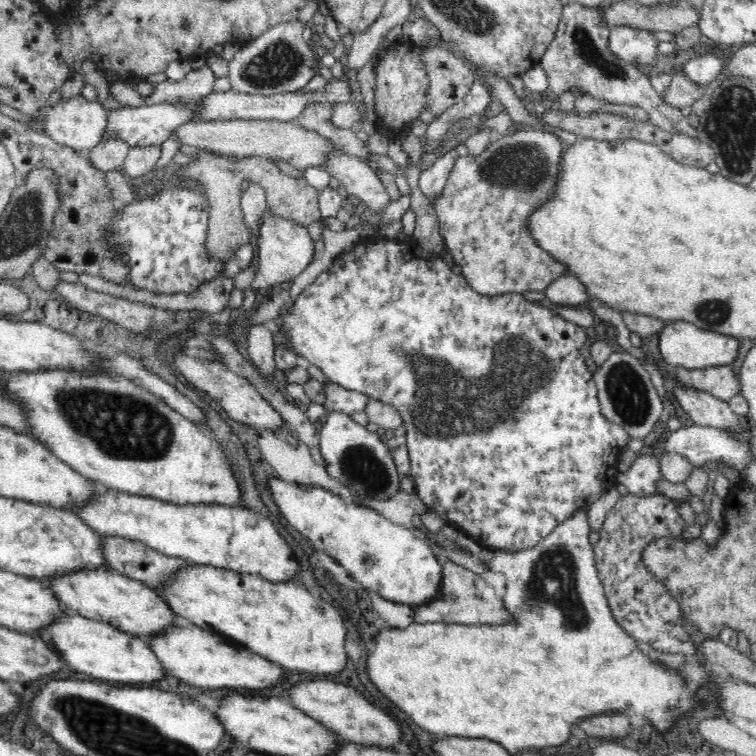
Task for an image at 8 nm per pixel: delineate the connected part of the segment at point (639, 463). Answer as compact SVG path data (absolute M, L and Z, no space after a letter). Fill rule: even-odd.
M644 450L644 455L637 458L628 471L621 474L629 495L647 497L657 495L656 482L663 478L659 467L660 453L655 455L651 450Z

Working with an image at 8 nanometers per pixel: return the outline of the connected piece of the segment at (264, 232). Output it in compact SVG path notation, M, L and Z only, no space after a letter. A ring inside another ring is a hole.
M264 212L260 240L258 240L258 268L250 288L257 293L259 298L270 295L271 287L280 283L286 286L298 274L302 274L310 262L314 261L314 240L310 237L306 227L296 222L287 222L284 218Z

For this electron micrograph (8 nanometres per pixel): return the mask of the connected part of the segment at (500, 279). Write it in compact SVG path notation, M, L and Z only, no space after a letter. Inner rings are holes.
M517 127L493 142L480 155L460 153L446 180L443 194L428 198L438 221L438 232L444 239L450 262L461 268L461 274L474 291L483 295L524 294L531 290L542 292L552 281L567 274L565 263L558 262L529 235L528 218L537 206L546 202L555 191L563 141L542 127Z

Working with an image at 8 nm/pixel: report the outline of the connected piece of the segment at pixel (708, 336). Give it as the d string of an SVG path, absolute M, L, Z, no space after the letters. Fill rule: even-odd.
M680 320L666 321L666 326L662 326L662 332L659 333L658 344L664 362L671 368L684 367L692 370L730 365L736 360L740 348L740 341L736 337L702 330L691 322Z

